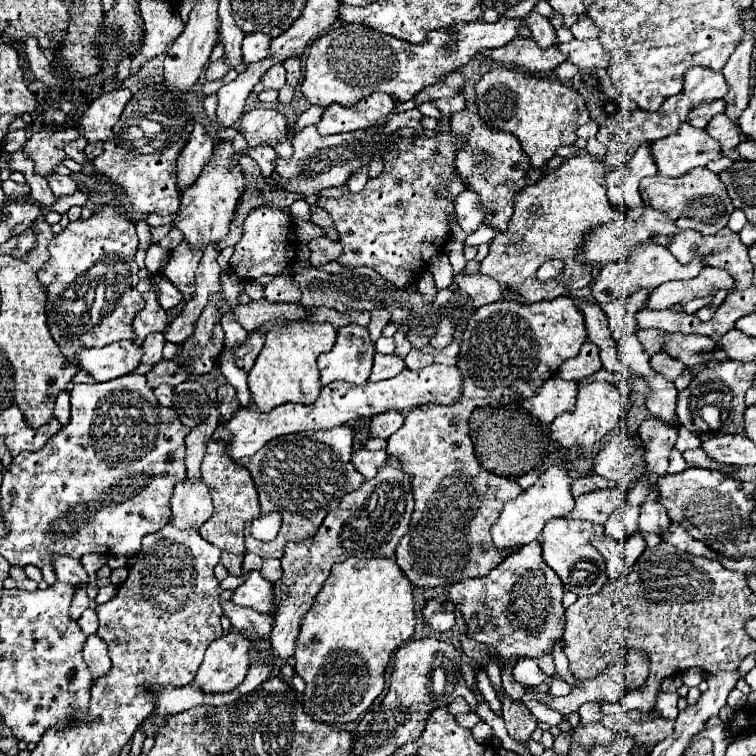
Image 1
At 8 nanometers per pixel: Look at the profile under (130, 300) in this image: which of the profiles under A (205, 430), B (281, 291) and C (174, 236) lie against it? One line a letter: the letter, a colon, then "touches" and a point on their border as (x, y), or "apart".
A: apart
B: apart
C: apart

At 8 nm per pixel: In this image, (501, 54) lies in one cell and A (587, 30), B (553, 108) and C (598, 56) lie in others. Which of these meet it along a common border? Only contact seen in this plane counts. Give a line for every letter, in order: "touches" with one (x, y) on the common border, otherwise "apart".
A: apart
B: touches (516, 69)
C: touches (561, 52)

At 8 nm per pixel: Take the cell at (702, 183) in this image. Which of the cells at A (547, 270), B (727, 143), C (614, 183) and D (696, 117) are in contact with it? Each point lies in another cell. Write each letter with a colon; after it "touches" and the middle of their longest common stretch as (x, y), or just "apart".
A: apart
B: apart
C: touches (639, 185)
D: apart

